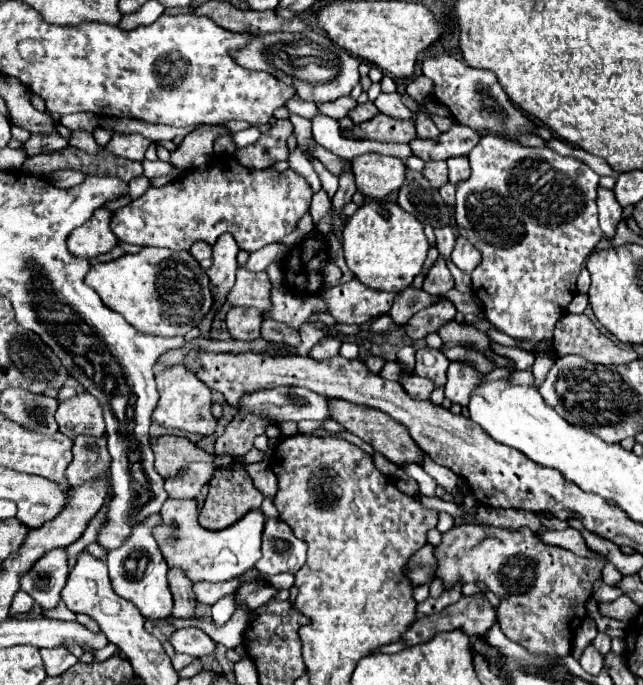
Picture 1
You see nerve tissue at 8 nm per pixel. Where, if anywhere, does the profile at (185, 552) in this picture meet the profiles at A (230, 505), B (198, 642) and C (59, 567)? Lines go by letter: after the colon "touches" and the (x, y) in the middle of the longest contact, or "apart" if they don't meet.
A: touches (224, 527)
B: apart
C: apart

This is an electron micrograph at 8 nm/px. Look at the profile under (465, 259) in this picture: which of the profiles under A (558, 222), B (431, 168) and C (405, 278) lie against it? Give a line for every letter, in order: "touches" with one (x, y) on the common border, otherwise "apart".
A: touches (475, 247)
B: apart
C: apart

